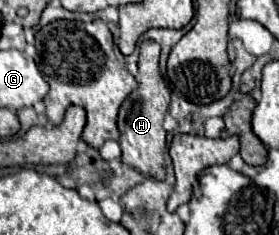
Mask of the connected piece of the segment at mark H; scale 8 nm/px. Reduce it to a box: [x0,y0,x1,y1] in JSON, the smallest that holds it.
[118,40,171,181]

